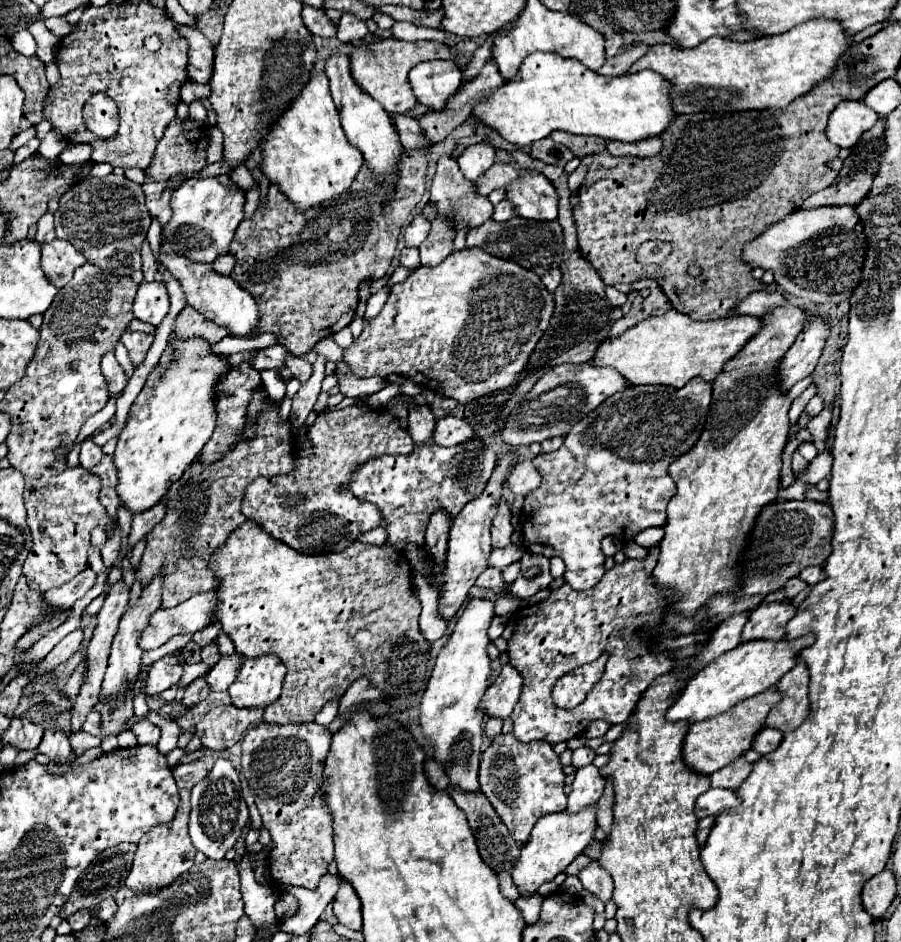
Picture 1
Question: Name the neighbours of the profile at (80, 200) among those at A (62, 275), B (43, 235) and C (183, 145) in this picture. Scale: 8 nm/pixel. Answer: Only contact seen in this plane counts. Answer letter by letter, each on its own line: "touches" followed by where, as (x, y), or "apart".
A: touches (74, 247)
B: touches (53, 226)
C: touches (145, 202)

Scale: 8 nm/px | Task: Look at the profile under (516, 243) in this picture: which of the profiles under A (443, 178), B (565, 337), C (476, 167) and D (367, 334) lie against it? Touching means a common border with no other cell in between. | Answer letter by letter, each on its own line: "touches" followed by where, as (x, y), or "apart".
A: touches (481, 224)
B: touches (563, 241)
C: apart
D: touches (505, 259)

